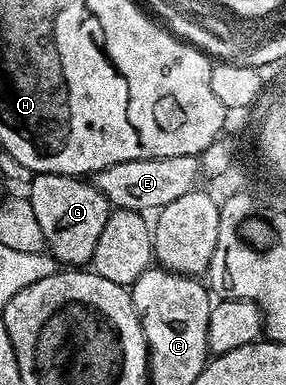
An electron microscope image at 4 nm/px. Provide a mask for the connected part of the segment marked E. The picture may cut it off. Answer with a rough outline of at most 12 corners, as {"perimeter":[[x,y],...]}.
{"perimeter":[[191,155],[131,159],[92,174],[113,209],[148,214],[194,192]]}

